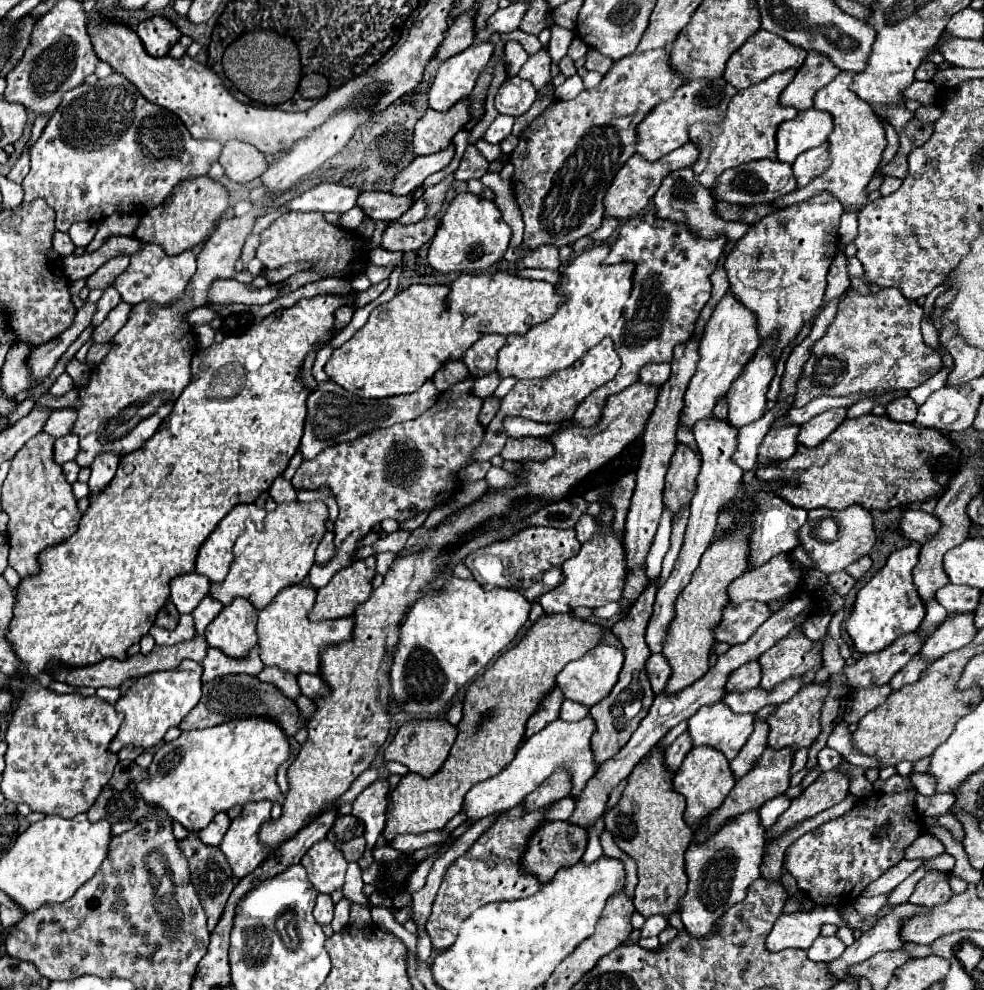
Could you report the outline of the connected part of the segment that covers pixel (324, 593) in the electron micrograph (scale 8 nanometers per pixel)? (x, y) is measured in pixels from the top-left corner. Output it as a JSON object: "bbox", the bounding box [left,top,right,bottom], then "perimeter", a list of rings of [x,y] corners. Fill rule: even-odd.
{"bbox":[309,556,375,622],"perimeter":[[[375,556],[353,562],[341,568],[327,586],[317,590],[315,608],[309,618],[313,622],[353,616],[355,608],[369,600],[375,578]]]}

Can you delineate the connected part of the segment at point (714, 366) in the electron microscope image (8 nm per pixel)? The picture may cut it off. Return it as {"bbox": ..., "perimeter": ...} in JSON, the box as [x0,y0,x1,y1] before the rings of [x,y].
{"bbox":[681,290,759,426],"perimeter":[[[729,290],[723,300],[717,304],[713,316],[709,318],[701,344],[699,344],[699,364],[693,374],[689,388],[685,392],[685,408],[681,414],[681,422],[693,426],[701,418],[713,416],[713,408],[719,396],[727,394],[731,382],[741,374],[743,364],[753,356],[755,348],[759,348],[759,330],[757,316],[749,308],[745,308],[735,294]]]}

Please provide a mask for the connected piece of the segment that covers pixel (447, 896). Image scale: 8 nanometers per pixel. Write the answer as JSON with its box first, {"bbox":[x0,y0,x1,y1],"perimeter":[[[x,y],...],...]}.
{"bbox":[427,808,545,950],"perimeter":[[[521,808],[509,810],[505,816],[495,820],[495,824],[487,832],[483,832],[483,836],[459,860],[455,860],[447,868],[437,898],[433,902],[431,920],[427,920],[427,934],[433,948],[447,950],[457,940],[461,922],[471,916],[479,906],[489,902],[527,898],[541,888],[541,882],[537,882],[535,876],[519,870],[519,858],[525,850],[529,836],[539,824],[545,822],[543,814],[545,808],[535,814],[525,814]]]}

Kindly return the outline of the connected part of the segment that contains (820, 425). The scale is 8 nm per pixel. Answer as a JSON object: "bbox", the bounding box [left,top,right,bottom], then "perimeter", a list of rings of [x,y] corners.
{"bbox":[799,408,847,446],"perimeter":[[[831,408],[827,412],[811,418],[811,422],[801,426],[799,444],[805,444],[805,446],[821,444],[845,418],[847,418],[847,408]]]}

